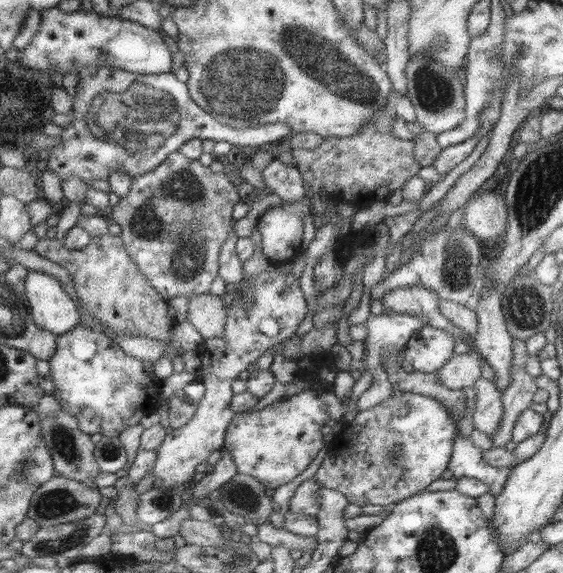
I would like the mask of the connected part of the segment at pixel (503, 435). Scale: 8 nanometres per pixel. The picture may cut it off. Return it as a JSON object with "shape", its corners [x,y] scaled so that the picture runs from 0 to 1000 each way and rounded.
{"shape":[[[911,588],[909,642],[906,642],[906,667],[890,684],[893,721],[885,750],[870,764],[874,778],[895,780],[908,768],[908,750],[920,724],[947,705],[945,693],[954,677],[941,663],[931,634],[938,621],[933,595]]]}

